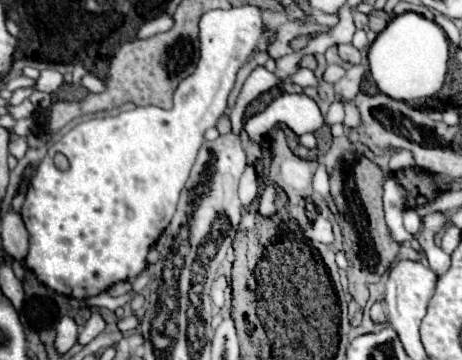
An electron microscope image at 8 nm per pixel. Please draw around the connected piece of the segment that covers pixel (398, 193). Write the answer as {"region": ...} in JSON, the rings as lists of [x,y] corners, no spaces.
{"region":[[[388,178],[384,184],[384,212],[386,212],[386,222],[392,232],[392,238],[396,242],[406,242],[412,238],[402,226],[404,210],[406,210],[406,192],[392,178]]]}

